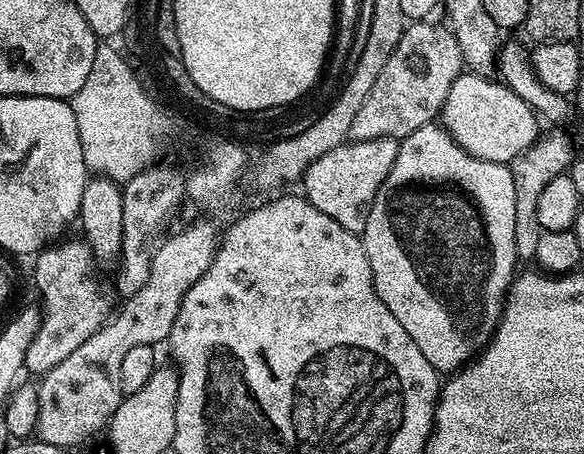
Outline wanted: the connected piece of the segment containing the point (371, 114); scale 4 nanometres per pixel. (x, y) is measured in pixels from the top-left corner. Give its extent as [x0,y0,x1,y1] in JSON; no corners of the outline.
[350,20,464,142]

